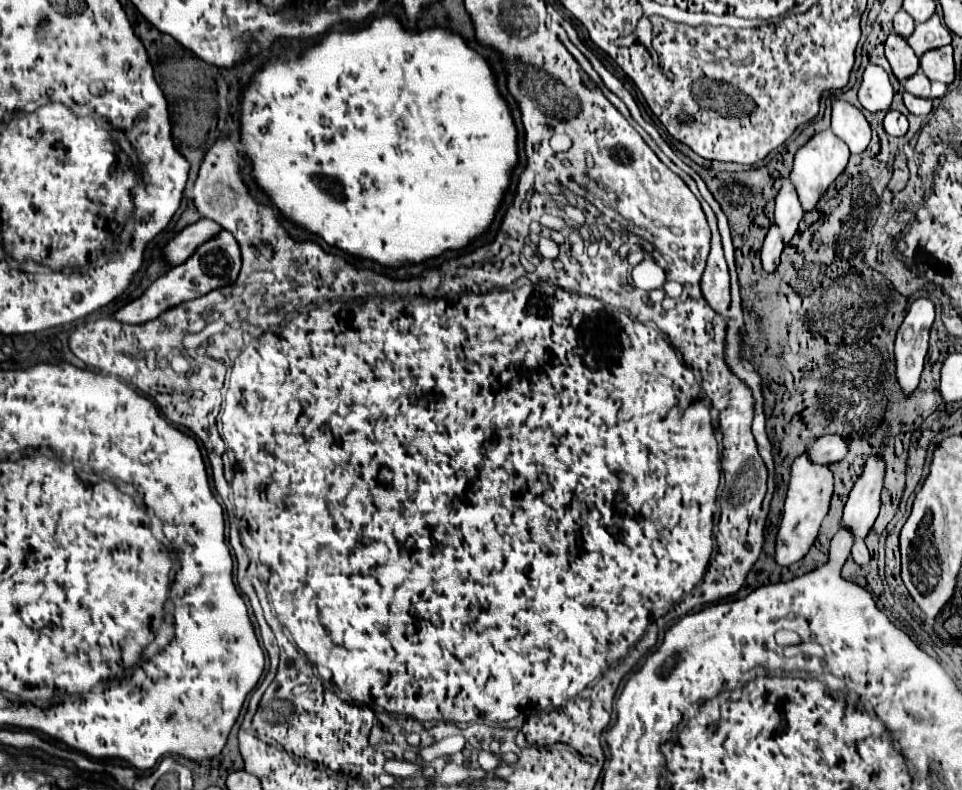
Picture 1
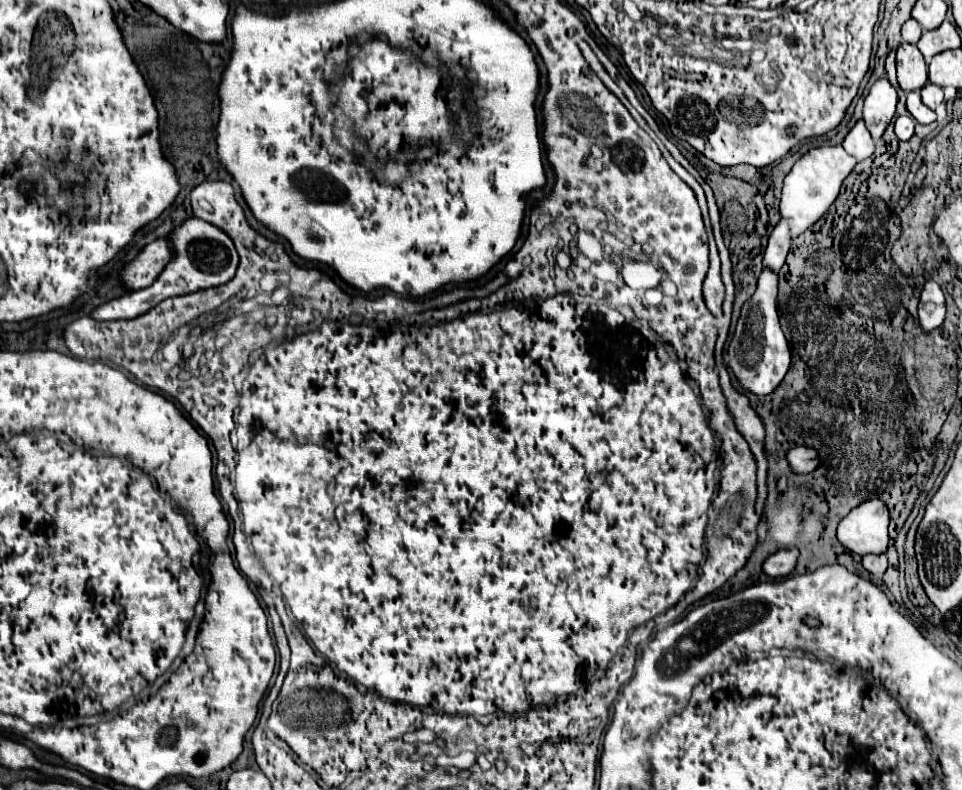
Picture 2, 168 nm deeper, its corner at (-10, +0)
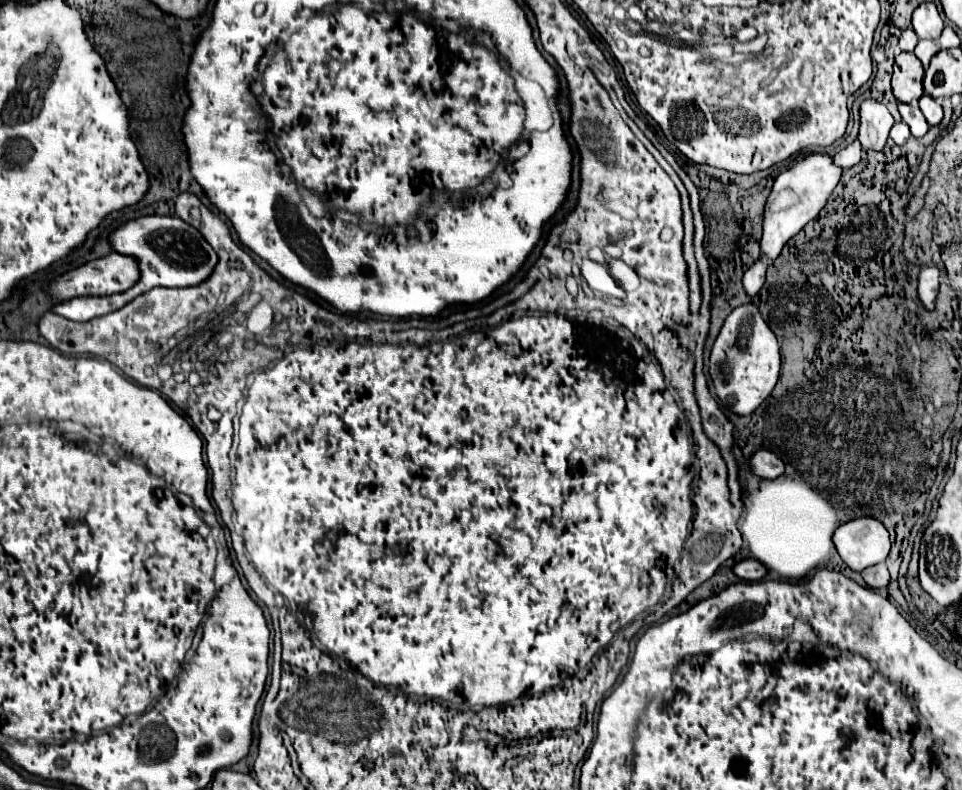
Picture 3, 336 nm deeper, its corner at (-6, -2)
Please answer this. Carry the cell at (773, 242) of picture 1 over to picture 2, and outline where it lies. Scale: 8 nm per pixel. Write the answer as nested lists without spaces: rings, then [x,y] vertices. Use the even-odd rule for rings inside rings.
[[[763,270],[757,282],[755,294],[749,298],[747,304],[741,306],[741,316],[735,326],[733,340],[727,348],[727,366],[735,374],[737,382],[755,396],[771,394],[783,380],[789,370],[791,352],[787,338],[779,326],[777,314],[777,274],[771,270]]]

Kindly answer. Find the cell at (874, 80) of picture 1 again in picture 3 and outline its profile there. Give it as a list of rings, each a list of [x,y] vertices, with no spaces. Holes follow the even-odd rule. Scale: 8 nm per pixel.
[[[873,98],[863,100],[859,112],[861,112],[859,142],[863,144],[863,148],[881,150],[887,142],[893,122],[895,122],[891,112],[887,110],[885,104],[881,104],[879,100],[873,100]]]

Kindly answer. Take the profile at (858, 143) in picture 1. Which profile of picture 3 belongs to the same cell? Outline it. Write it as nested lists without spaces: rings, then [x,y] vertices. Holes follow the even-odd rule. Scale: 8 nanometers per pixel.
[[[859,140],[851,142],[847,148],[843,148],[841,152],[837,152],[833,156],[833,162],[837,166],[841,166],[841,168],[851,168],[851,166],[859,164],[859,160],[861,160],[861,144],[859,144]]]

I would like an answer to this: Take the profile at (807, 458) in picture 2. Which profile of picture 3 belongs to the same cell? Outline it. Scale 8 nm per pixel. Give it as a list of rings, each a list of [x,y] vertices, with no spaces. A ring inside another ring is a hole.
[[[769,450],[757,452],[751,458],[751,468],[761,478],[777,478],[777,476],[781,476],[785,472],[783,460],[779,460],[779,456],[775,452],[769,452]]]

